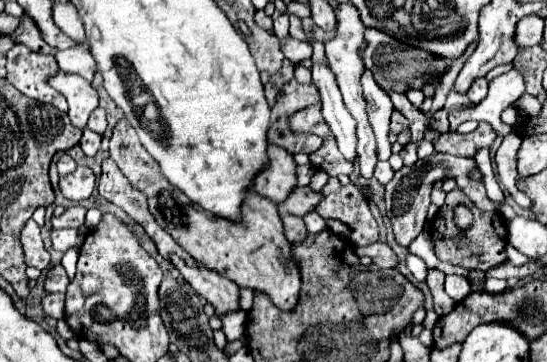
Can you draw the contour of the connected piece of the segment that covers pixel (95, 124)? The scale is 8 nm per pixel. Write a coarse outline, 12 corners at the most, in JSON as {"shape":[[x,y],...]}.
{"shape":[[95,108],[87,128],[103,134],[107,118],[103,108]]}

